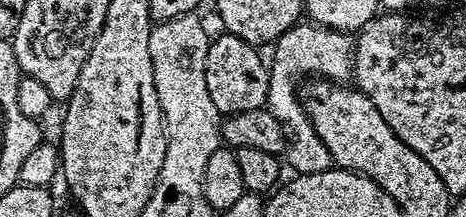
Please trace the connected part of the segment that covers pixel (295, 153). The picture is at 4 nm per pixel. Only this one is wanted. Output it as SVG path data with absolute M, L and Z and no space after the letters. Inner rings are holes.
M299 21L290 27L273 44L274 63L269 64L270 88L266 98L266 107L270 112L283 123L286 130L286 150L284 152L284 163L287 168L291 167L291 172L299 175L311 175L312 173L324 173L331 170L332 160L328 149L324 149L324 141L316 133L316 129L310 124L310 118L306 116L306 110L302 107L299 96L296 94L296 83L294 78L297 75L302 77L325 77L331 81L342 81L354 70L354 39L345 31L333 31L327 27L319 27L309 21Z

